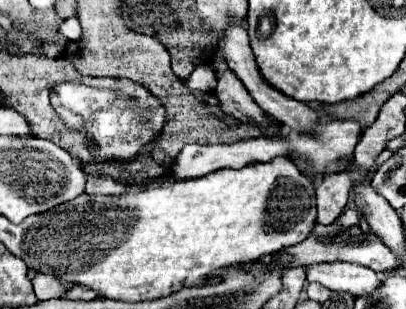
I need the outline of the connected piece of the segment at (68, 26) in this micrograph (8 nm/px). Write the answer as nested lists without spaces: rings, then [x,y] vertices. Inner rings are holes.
[[[75,17],[65,19],[65,21],[61,23],[61,33],[63,33],[69,41],[79,40],[82,34],[82,29],[78,19],[75,19]]]

